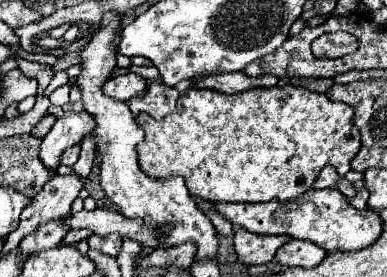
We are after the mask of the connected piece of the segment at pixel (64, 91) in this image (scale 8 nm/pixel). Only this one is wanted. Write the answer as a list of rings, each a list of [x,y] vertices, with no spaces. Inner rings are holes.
[[[70,84],[60,86],[58,90],[54,90],[54,92],[52,92],[50,102],[52,102],[54,106],[64,106],[64,104],[68,104],[68,92],[70,92]]]

